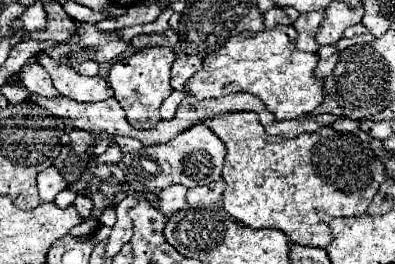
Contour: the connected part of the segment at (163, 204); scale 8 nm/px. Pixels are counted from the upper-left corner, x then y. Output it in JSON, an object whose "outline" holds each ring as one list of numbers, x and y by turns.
{"outline":[[172,185,164,191,160,191,160,211,164,213,174,213,186,205,186,187,184,185]]}

